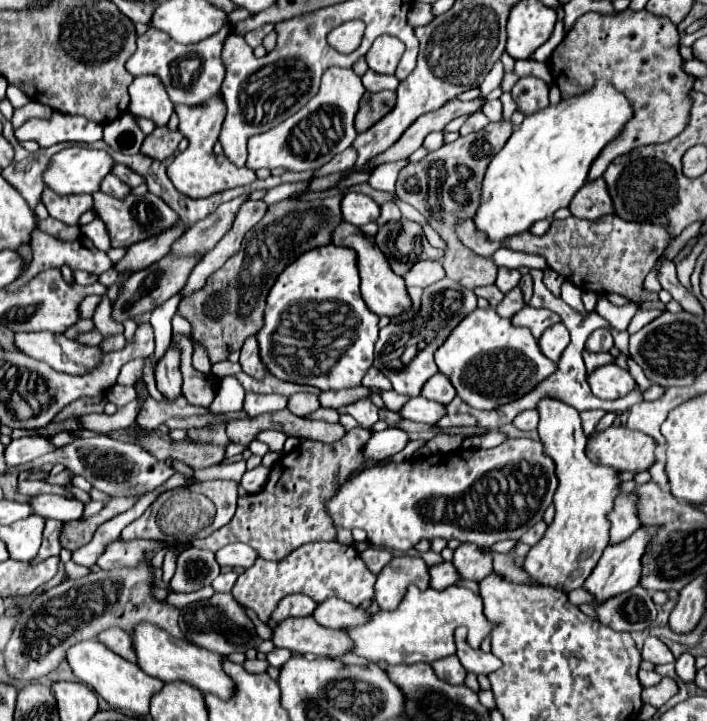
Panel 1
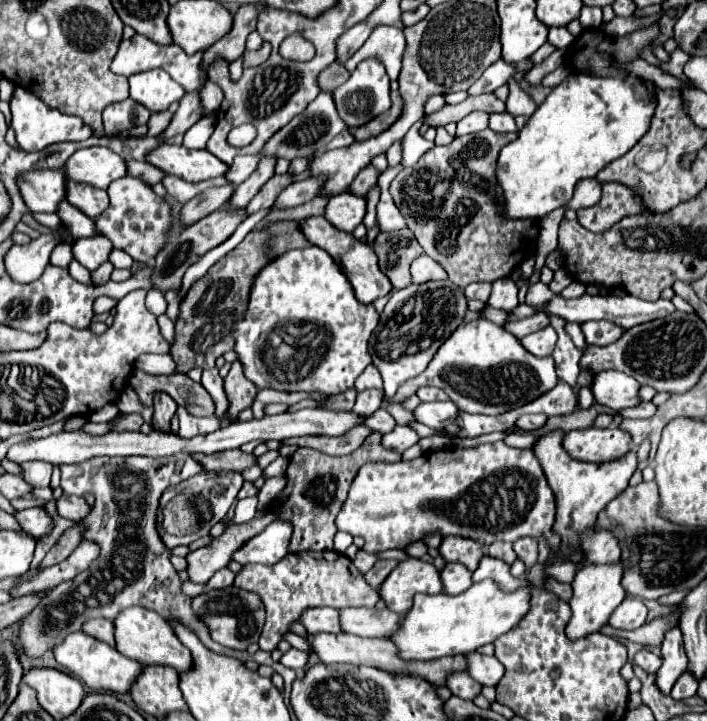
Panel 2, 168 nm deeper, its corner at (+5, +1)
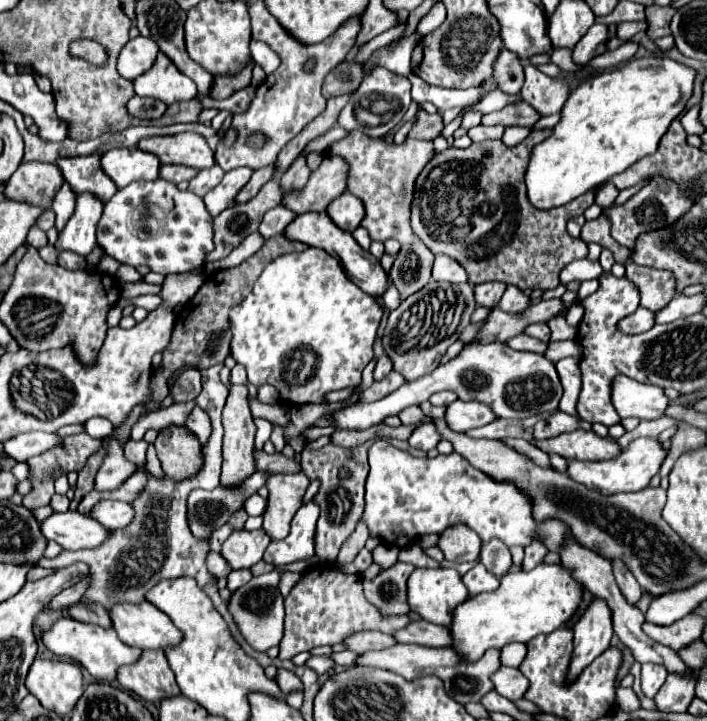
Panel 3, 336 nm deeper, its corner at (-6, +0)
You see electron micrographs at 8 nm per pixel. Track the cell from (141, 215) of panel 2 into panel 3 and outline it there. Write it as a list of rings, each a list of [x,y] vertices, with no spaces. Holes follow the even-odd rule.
[[[163,179],[135,181],[119,189],[105,203],[97,225],[97,243],[111,257],[127,265],[147,265],[155,273],[185,273],[203,265],[205,253],[213,249],[211,215],[203,199],[191,191],[179,191]]]

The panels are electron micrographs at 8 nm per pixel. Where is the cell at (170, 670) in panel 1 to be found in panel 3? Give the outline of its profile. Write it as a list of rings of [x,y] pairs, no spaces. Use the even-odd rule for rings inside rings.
[[[149,601],[143,603],[121,603],[111,609],[113,629],[119,639],[129,647],[139,649],[167,649],[171,645],[179,645],[181,633],[171,625],[171,619],[155,609]]]

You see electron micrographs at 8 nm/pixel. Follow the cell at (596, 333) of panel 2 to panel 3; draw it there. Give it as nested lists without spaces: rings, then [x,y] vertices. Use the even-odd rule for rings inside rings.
[[[637,307],[635,313],[623,317],[617,325],[617,329],[625,335],[635,335],[635,333],[643,333],[647,329],[651,329],[655,325],[653,321],[653,311],[649,309],[643,309],[643,307]]]

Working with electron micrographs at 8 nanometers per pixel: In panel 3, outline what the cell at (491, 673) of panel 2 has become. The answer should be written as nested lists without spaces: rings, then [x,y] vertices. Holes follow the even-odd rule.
[[[501,665],[493,675],[491,675],[491,681],[495,685],[495,691],[503,697],[507,697],[509,701],[515,701],[515,699],[521,699],[523,693],[527,691],[529,687],[529,681],[527,677],[515,669],[515,667],[505,667]]]

